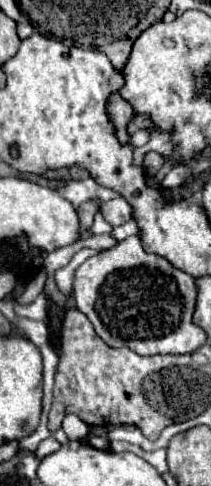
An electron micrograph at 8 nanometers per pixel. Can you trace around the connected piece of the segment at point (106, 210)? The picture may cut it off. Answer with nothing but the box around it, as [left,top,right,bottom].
[100,198,132,226]

